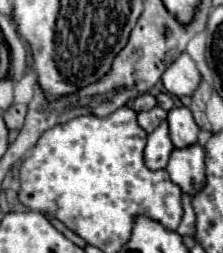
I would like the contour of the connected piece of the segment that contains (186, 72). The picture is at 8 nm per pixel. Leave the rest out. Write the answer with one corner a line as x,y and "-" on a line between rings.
183,52
165,72
163,72
163,86
173,96
187,96
197,90
201,82
201,74
197,70
195,60

